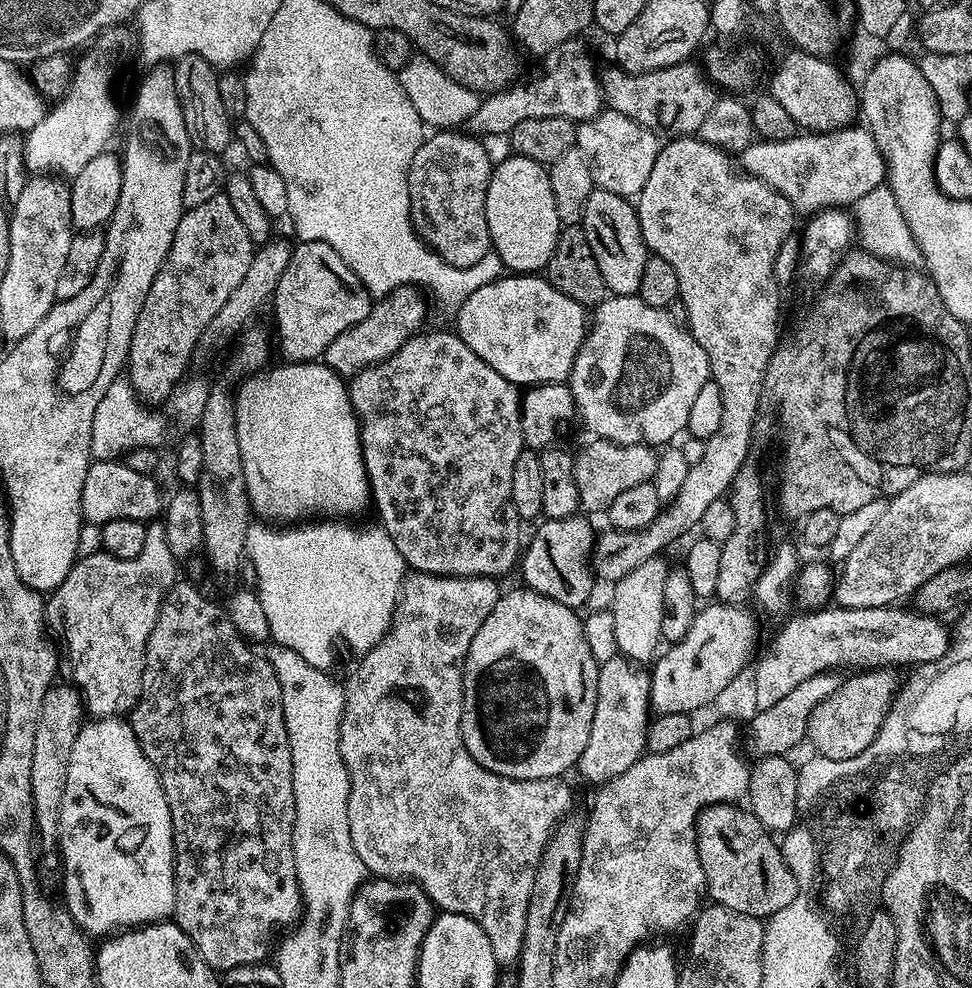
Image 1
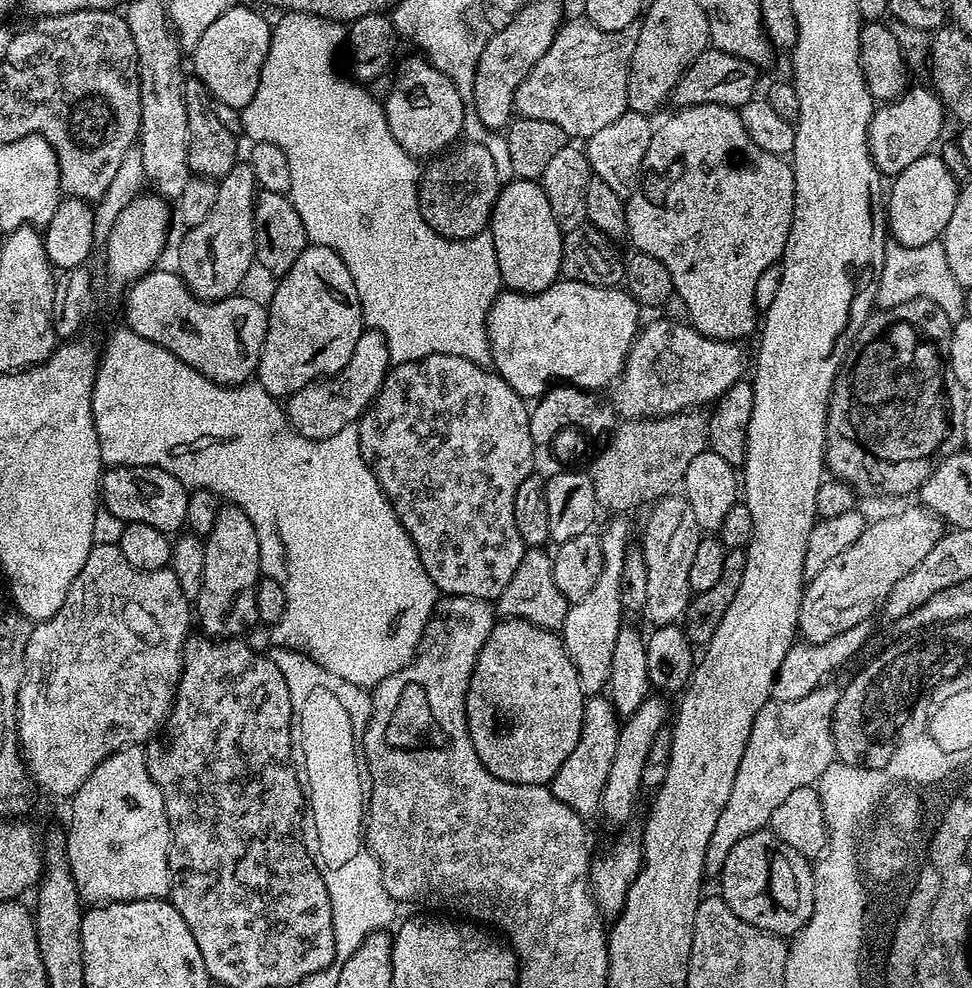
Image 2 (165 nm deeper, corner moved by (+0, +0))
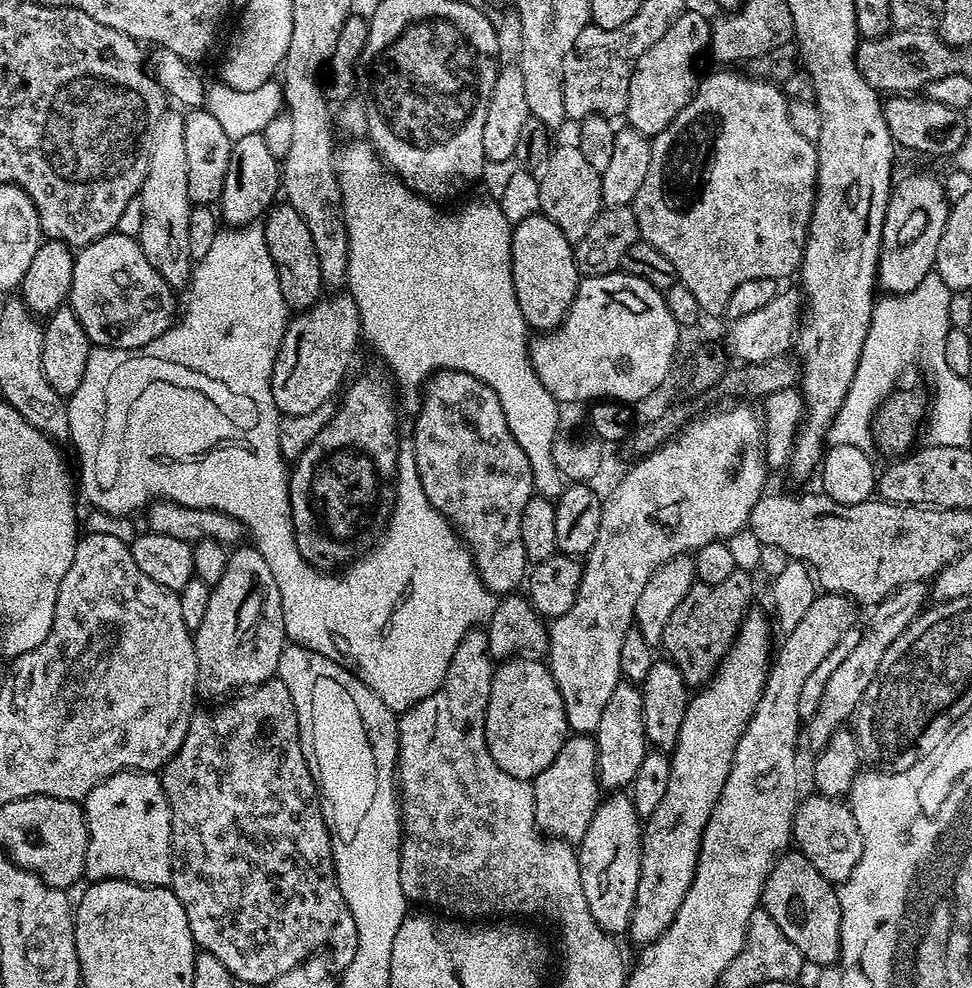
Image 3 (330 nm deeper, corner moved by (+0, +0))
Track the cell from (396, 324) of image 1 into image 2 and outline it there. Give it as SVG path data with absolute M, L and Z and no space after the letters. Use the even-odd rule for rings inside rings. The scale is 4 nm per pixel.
M366 330L350 354L350 362L335 376L315 380L307 384L301 392L294 392L286 400L286 415L293 432L308 440L325 440L341 435L346 426L357 423L380 393L382 382L388 376L392 359L381 332Z

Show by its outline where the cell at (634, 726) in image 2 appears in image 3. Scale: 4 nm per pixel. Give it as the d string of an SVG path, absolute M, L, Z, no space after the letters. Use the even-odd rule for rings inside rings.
M608 794L601 799L594 818L590 818L586 834L578 841L582 894L586 894L586 906L590 914L594 914L594 922L598 922L598 926L602 926L602 930L609 934L627 933L628 923L632 920L634 902L638 894L638 878L642 870L641 839L642 818L634 810L631 795Z

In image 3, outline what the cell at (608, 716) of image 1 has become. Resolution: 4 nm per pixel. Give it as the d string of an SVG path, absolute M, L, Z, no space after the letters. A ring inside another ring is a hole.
M572 734L562 750L558 750L558 758L554 758L554 762L550 762L550 766L531 781L536 827L545 837L578 842L586 834L590 818L594 818L602 799L600 779L596 777L597 766L595 739L588 734Z

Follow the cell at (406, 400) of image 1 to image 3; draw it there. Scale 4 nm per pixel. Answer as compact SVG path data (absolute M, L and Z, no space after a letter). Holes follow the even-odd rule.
M441 370L428 377L422 391L424 391L424 409L421 410L420 417L416 420L416 441L412 444L413 450L416 451L414 459L416 469L420 475L420 481L422 482L422 490L426 490L426 498L448 519L449 524L456 529L457 536L466 545L473 562L476 564L476 572L480 575L480 581L489 590L497 594L515 593L519 589L516 587L519 584L521 587L525 583L526 569L530 564L526 550L522 546L522 534L520 533L522 530L522 510L526 510L526 502L534 494L530 458L526 458L526 450L522 450L522 446L518 446L518 442L506 422L506 414L502 410L502 402L498 402L494 390L490 390L488 384L483 384L481 380L465 372Z

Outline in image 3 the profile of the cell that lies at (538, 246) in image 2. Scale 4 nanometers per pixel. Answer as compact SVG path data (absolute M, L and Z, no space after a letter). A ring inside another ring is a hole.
M542 214L526 217L512 229L512 277L514 294L529 329L540 334L551 332L568 317L582 279L576 269L573 241L568 240L550 218Z

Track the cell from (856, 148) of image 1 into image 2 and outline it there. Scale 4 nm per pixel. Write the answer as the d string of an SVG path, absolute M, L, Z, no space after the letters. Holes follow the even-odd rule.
M928 86L909 87L903 96L881 103L873 111L872 122L868 127L870 154L879 172L885 177L894 178L906 170L906 166L918 162L918 158L929 155L937 147L936 139L944 128L944 116L946 109L943 102Z

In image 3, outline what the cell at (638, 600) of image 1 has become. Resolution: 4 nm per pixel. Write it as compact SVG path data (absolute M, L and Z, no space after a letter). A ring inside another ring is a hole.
M621 682L610 694L606 706L602 706L602 718L594 733L598 766L596 777L600 779L601 789L624 790L634 782L634 774L638 774L638 766L642 766L642 758L650 750L644 725L642 710L642 691L631 682Z

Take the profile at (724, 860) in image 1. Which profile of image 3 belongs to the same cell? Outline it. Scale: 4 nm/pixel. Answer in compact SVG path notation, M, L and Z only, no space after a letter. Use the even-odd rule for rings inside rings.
M799 850L785 851L772 865L764 883L762 907L809 965L831 966L839 961L840 897L832 881L822 878Z

